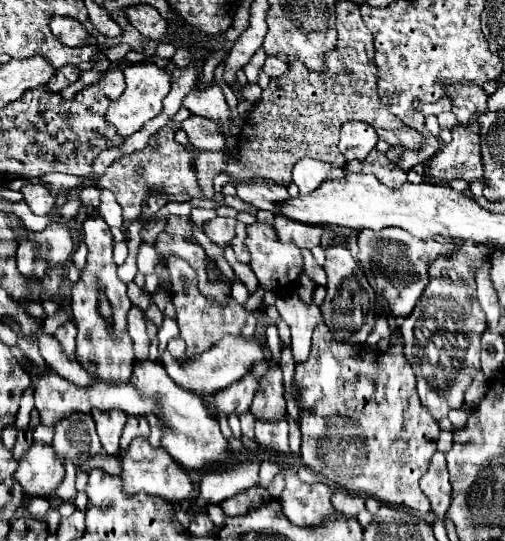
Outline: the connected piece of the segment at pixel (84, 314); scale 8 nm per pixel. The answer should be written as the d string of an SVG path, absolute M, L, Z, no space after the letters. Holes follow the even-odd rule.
M91 215L85 223L85 243L89 247L87 265L81 273L81 279L73 283L71 289L71 315L77 327L77 357L81 357L81 365L89 369L99 381L127 381L133 371L133 339L127 331L127 313L133 307L127 297L125 283L117 277L115 261L113 261L113 237L107 223L99 215ZM99 291L105 291L107 301L111 305L111 317L101 317L99 313Z

